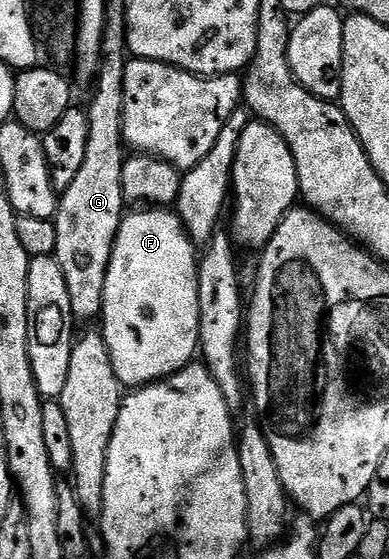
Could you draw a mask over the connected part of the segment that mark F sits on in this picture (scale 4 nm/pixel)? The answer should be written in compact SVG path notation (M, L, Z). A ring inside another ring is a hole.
M139 208L136 214L128 213L123 223L119 225L119 235L115 238L115 247L109 260L109 268L105 276L105 292L103 293L103 312L101 315L101 333L105 344L109 348L109 360L113 366L113 372L117 376L119 385L124 388L138 388L147 386L150 382L159 382L170 374L184 370L192 365L199 349L199 309L197 308L197 272L199 263L197 261L197 248L187 235L186 228L175 212L167 208Z

